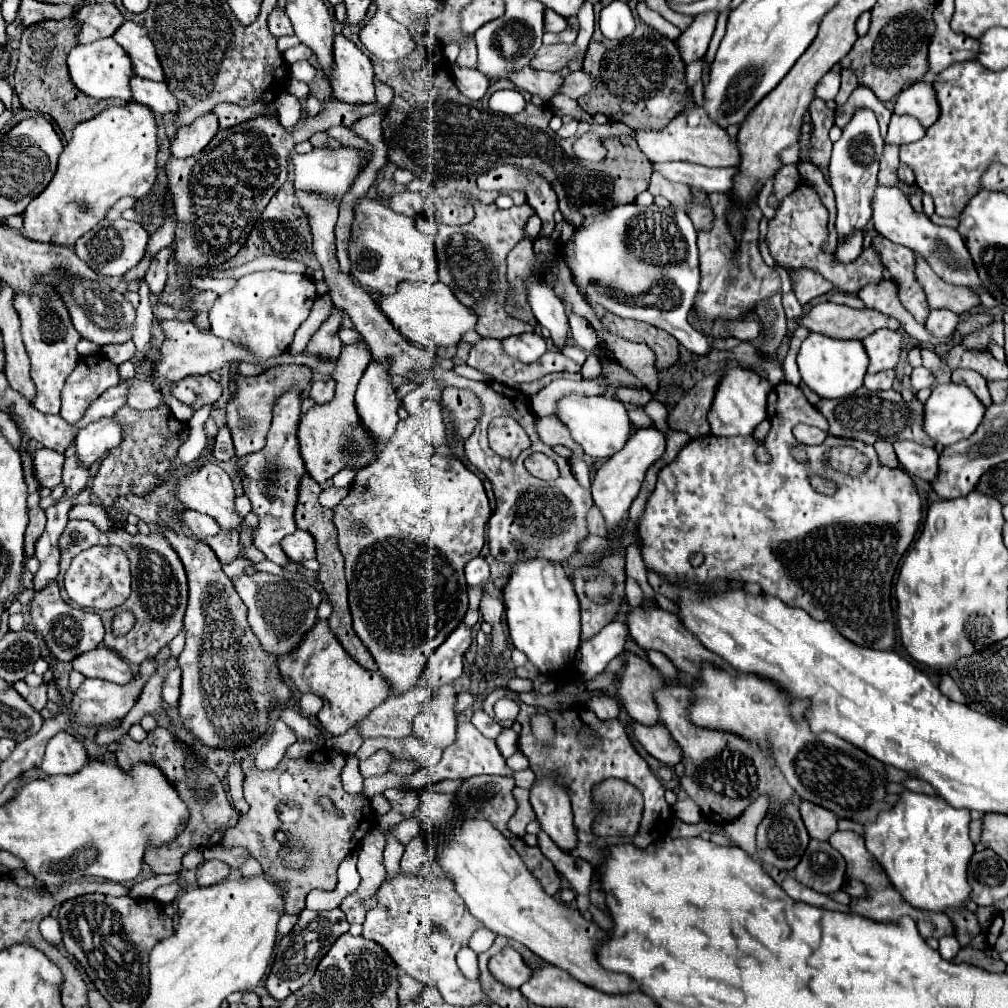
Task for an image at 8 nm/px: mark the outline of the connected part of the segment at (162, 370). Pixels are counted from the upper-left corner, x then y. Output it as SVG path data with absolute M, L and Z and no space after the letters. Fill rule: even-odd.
M164 320L164 324L166 324L166 348L162 348L162 360L154 366L154 384L158 388L162 388L162 392L166 392L166 402L168 402L174 418L180 422L188 422L192 418L194 410L186 408L186 404L182 404L180 400L174 400L170 386L164 384L164 380L182 380L192 374L210 374L232 362L252 362L254 364L256 358L246 346L230 342L230 340L222 340L222 338L214 336L210 330L200 330L192 322Z

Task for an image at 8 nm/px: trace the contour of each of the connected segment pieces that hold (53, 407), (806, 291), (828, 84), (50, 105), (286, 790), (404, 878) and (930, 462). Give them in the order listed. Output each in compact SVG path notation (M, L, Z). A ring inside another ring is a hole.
M36 282L30 294L16 292L14 308L20 314L22 340L28 350L30 362L32 362L30 378L36 384L36 396L32 400L32 406L44 414L58 414L60 392L62 392L66 378L78 364L80 356L76 352L76 344L82 336L76 332L64 300L52 286L44 286Z
M798 268L796 270L796 284L794 284L794 294L800 304L808 304L812 298L822 296L826 292L834 290L834 286L824 280L818 272L810 268Z
M832 68L814 88L814 96L822 100L834 100L840 88L840 68Z
M64 18L64 20L44 20L38 24L32 24L24 28L20 48L18 48L18 64L24 64L24 108L36 110L48 114L58 128L62 130L64 138L72 138L72 130L76 124L98 116L104 108L124 104L122 100L94 100L80 92L74 82L70 80L66 56L68 52L78 44L78 22L76 18Z
M324 748L314 752L310 758L284 758L273 770L258 770L256 766L250 768L246 774L244 784L244 798L250 804L250 812L240 816L238 826L230 828L222 836L224 848L242 846L246 848L262 868L276 880L286 882L286 912L298 916L304 910L304 902L310 890L334 890L338 882L338 866L346 854L350 854L358 842L372 830L374 812L370 808L370 800L366 796L348 794L342 788L340 772L346 764L344 754L336 754L332 748ZM326 796L332 800L334 808L340 814L326 812L318 800ZM276 832L290 834L292 840L302 842L310 848L310 864L306 864L306 872L290 872L282 868L278 860L278 842Z
M398 872L380 886L378 904L368 910L362 936L384 946L398 968L408 976L420 980L424 986L436 984L448 1004L472 1006L490 1002L482 986L466 980L456 966L458 950L468 946L468 940L482 924L470 916L470 910L456 890L454 900L446 900L446 896L442 896L442 884L446 884L446 878Z
M908 440L894 442L894 450L898 456L898 462L910 476L918 476L922 480L934 480L934 474L938 472L938 450L928 448L922 444L914 444Z

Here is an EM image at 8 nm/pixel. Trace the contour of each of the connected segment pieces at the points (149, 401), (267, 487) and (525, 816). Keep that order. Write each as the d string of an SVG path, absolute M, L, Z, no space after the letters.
M134 384L134 388L130 388L130 396L128 396L128 406L134 410L152 410L166 404L162 392L154 386L154 384Z
M296 388L286 390L282 396L276 398L274 404L274 420L268 432L268 442L260 452L236 458L236 472L242 474L242 486L244 494L252 502L252 510L260 516L260 522L256 526L256 532L252 536L254 546L266 554L268 560L272 560L278 566L288 564L288 556L280 548L280 540L286 534L292 534L296 530L294 524L294 510L298 502L298 486L302 476L306 474L306 466L300 454L300 442L298 442L298 424L300 424L302 408L300 408L300 392Z
M514 788L514 798L518 802L518 810L514 812L514 816L510 818L508 822L508 828L510 832L514 832L516 836L524 836L526 834L526 826L528 822L532 822L536 816L534 816L534 810L530 806L530 798L528 798L528 790L524 788Z

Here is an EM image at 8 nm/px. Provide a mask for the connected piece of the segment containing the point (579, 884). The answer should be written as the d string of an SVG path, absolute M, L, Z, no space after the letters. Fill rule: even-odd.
M546 832L538 834L538 848L542 850L542 854L546 858L552 860L554 868L572 884L572 888L576 890L576 902L578 902L578 910L586 912L590 906L590 898L588 898L588 888L590 888L590 880L592 880L592 866L582 860L582 858L574 858L570 854L564 854L548 836Z

